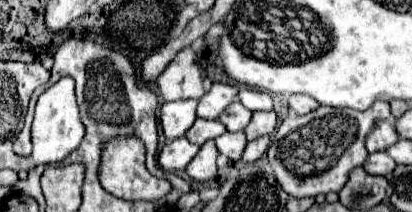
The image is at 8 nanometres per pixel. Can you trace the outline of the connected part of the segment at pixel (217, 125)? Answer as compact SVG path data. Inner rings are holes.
M197 118L195 124L187 130L187 138L189 138L189 142L201 146L207 140L213 140L213 138L221 136L225 130L227 128L219 120L201 120L201 118Z

